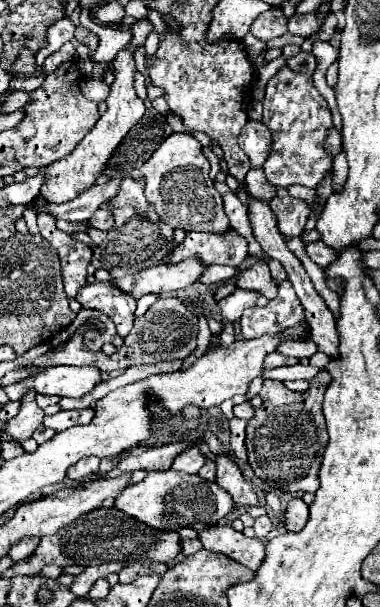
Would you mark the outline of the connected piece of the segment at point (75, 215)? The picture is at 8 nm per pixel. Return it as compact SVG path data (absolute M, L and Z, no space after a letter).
M114 178L114 180L108 180L104 184L98 184L98 186L90 186L88 190L80 192L80 196L76 196L72 202L64 202L64 204L50 204L46 202L46 210L58 220L58 218L64 218L68 222L84 222L88 220L94 210L104 204L106 200L112 198L112 194L116 194L118 186L120 186L120 180L122 178Z

